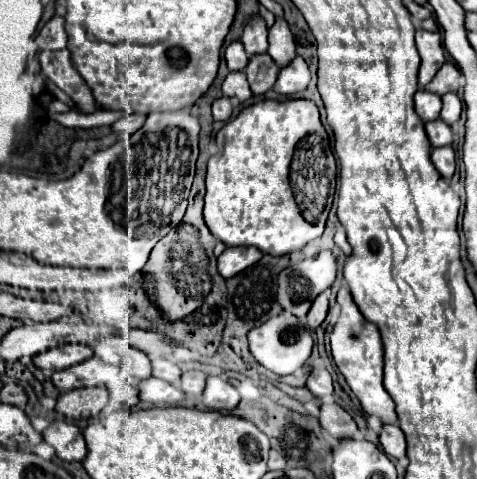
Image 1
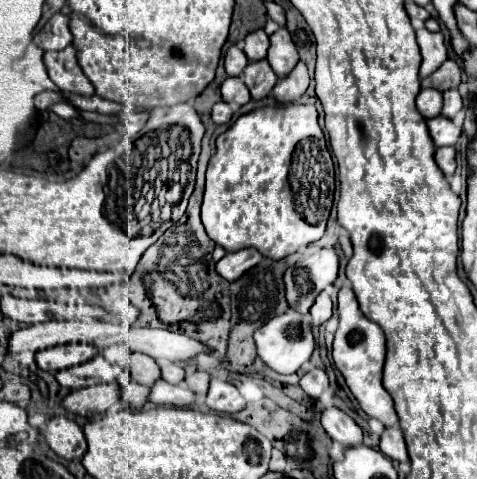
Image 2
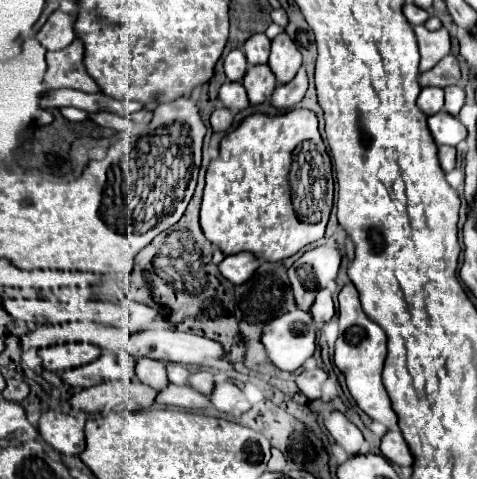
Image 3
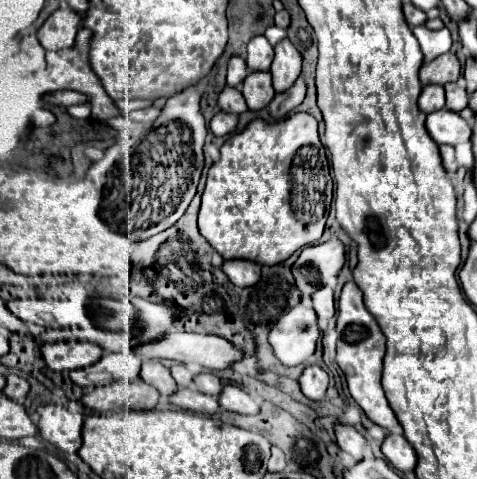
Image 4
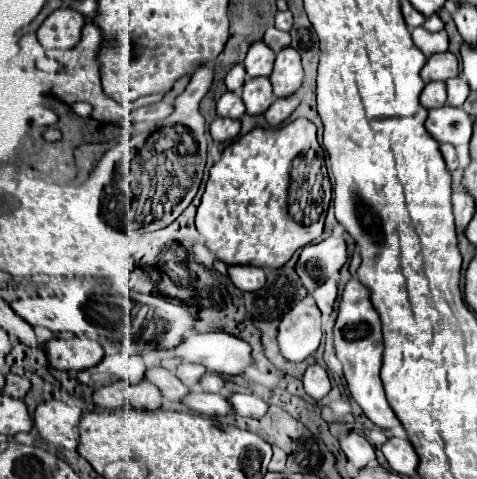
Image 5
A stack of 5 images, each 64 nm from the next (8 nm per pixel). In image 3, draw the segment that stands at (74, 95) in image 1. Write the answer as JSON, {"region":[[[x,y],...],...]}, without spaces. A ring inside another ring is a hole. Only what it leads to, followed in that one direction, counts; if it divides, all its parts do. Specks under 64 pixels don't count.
{"region":[[[76,38],[68,48],[58,52],[46,52],[48,70],[44,74],[44,88],[74,88],[82,92],[100,92],[94,78],[84,66],[84,44]]]}

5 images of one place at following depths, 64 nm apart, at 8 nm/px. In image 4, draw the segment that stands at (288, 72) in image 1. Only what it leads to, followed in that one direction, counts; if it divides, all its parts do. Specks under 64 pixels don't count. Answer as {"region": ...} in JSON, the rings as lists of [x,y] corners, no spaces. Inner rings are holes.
{"region":[[[300,78],[288,92],[274,96],[274,100],[268,106],[270,116],[274,120],[282,120],[286,114],[290,114],[304,100],[304,94],[306,94],[306,84],[304,84],[304,78]]]}

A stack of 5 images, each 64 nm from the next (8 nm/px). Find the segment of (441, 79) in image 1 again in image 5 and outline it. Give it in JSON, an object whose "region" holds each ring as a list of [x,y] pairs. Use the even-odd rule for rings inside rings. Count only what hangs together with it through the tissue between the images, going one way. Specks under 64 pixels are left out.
{"region":[[[440,52],[428,58],[426,66],[422,68],[422,80],[434,82],[434,80],[448,80],[458,74],[458,58],[452,52]]]}

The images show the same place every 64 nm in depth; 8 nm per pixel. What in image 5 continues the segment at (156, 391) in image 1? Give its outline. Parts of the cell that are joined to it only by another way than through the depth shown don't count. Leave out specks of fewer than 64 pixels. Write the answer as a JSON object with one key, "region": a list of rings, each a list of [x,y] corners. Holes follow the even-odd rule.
{"region":[[[190,392],[184,398],[184,404],[190,406],[194,412],[198,414],[206,414],[206,416],[228,416],[230,412],[234,412],[232,404],[228,402],[228,398],[224,394],[196,394]]]}

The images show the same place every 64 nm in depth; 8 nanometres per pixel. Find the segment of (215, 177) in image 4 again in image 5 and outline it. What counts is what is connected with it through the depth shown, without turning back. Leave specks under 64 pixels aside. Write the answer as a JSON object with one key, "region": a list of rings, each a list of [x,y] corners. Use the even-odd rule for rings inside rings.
{"region":[[[298,118],[280,128],[254,128],[228,144],[222,158],[210,168],[210,178],[196,212],[196,228],[204,238],[206,248],[226,266],[260,264],[260,268],[280,268],[298,248],[318,240],[330,204],[330,180],[324,156],[318,156],[316,152],[322,152],[316,142],[316,126],[306,118]]]}

